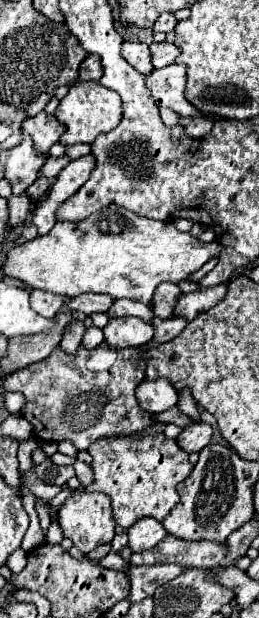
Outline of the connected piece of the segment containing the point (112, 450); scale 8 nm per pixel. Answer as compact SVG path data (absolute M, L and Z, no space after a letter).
M153 431L145 437L103 437L95 441L87 453L93 457L91 469L95 473L95 483L89 485L87 491L101 491L109 495L113 519L123 529L129 529L143 517L163 521L169 509L173 509L179 501L179 493L175 489L177 483L185 481L193 471L193 465L187 459L189 455L183 453L173 439L167 439L159 431Z

